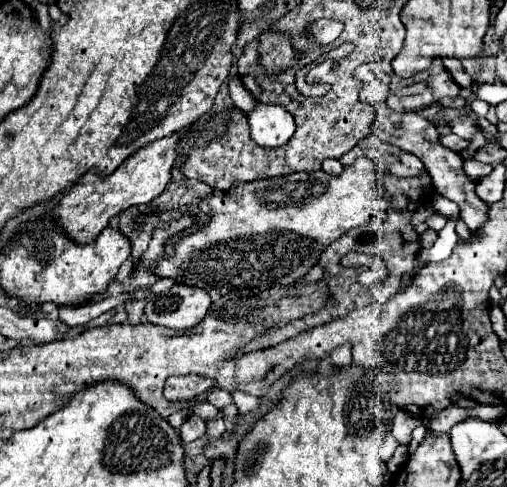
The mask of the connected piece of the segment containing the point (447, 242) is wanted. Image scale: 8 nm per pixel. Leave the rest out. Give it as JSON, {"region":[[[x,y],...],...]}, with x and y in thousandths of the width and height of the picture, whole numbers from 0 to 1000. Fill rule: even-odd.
{"region":[[[886,448],[882,464],[866,476],[862,497],[846,513],[830,517],[838,538],[866,538],[866,534],[878,534],[890,526],[890,513],[897,509],[897,501],[905,493],[897,480],[897,460],[901,460],[901,448]]]}

